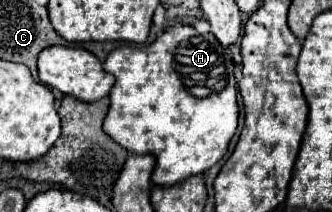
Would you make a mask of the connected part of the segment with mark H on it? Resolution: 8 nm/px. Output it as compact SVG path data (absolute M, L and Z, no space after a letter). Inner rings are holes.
M187 24L167 28L149 46L115 48L103 62L103 68L115 76L115 86L109 94L111 104L103 122L103 130L129 152L151 154L157 158L151 176L153 184L173 186L189 176L209 170L227 154L239 120L237 82L229 50L223 48L211 32L201 36L193 26Z

